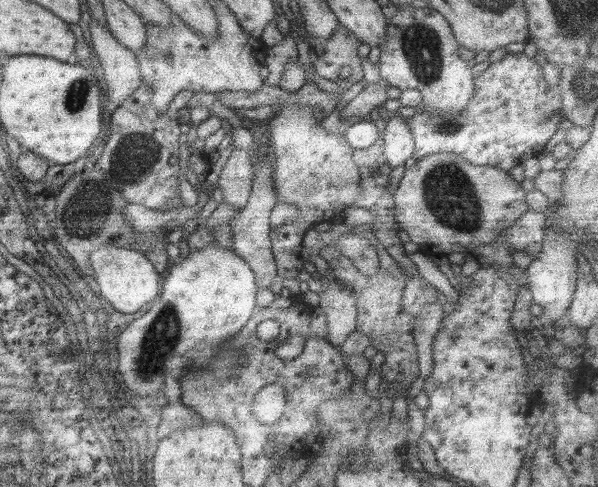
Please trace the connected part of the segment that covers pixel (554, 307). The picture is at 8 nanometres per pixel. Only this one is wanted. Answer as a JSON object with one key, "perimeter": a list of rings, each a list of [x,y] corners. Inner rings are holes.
{"perimeter":[[[550,228],[544,231],[540,251],[525,269],[526,272],[526,287],[530,289],[531,303],[539,305],[542,309],[540,318],[545,321],[545,324],[555,325],[560,320],[562,312],[568,309],[568,304],[575,290],[577,278],[576,260],[574,254],[577,249],[574,248],[574,242],[558,232],[552,232]]]}

